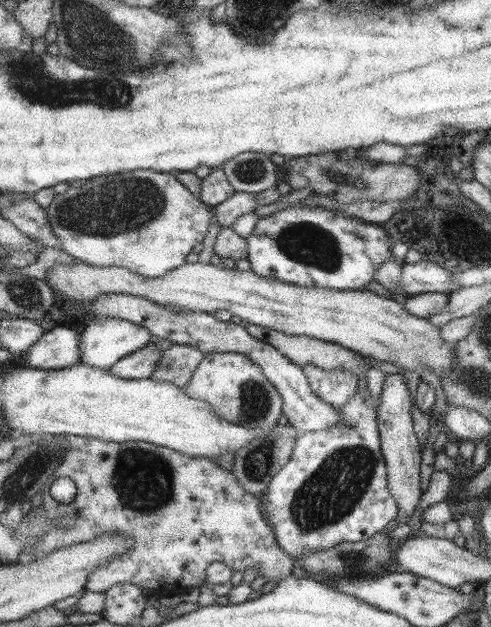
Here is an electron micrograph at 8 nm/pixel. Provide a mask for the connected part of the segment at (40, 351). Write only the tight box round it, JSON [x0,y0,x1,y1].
[24,325,81,370]

